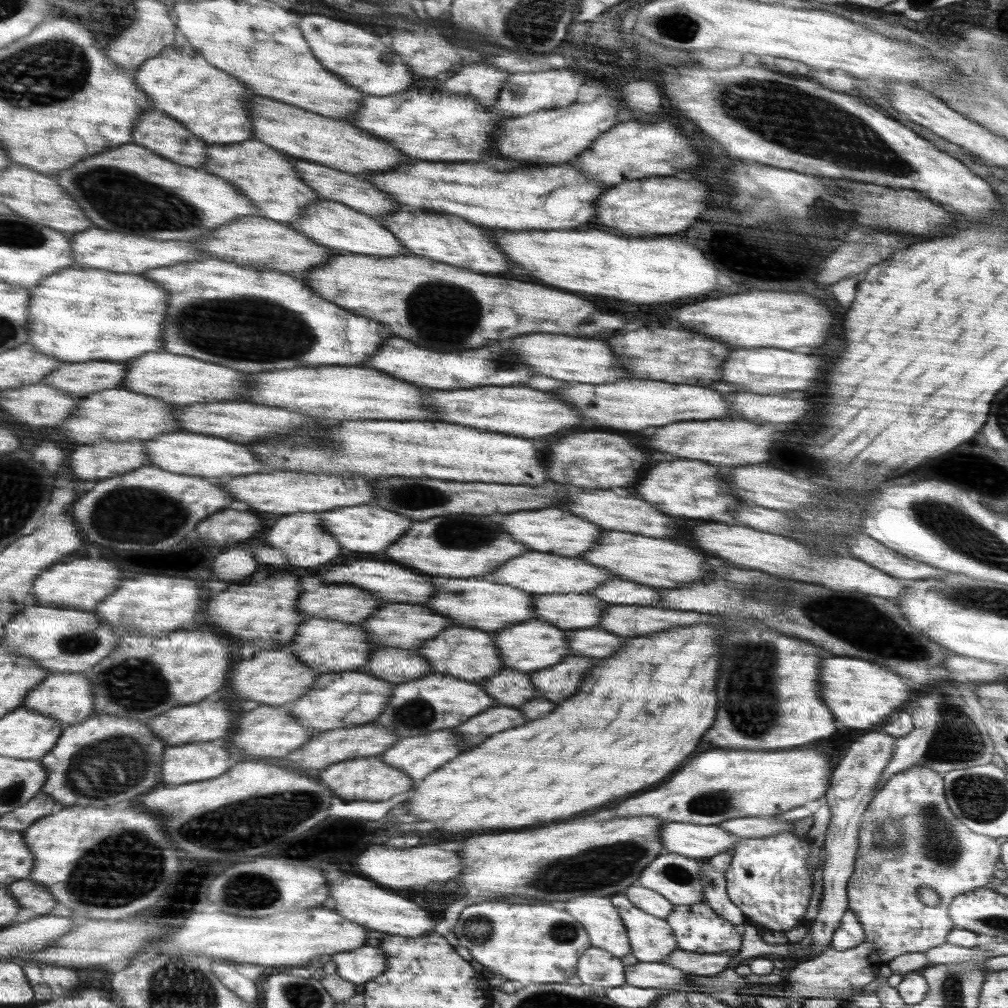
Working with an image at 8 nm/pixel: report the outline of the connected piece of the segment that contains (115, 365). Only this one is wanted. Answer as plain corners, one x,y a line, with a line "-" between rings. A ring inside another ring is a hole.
78,362
68,364
66,368
62,368
62,372
52,372
52,378
46,382
84,396
124,384
128,370
128,362

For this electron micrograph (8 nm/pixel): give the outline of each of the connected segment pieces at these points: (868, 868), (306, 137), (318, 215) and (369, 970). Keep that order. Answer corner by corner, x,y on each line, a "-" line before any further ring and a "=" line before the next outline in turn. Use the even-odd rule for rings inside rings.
916,766
904,772
890,776
889,782
884,784
876,794
873,802
866,807
860,825
860,839
858,843
857,862
854,874
850,877
848,886
849,910
852,910
862,924
865,939
860,946
838,950
829,947
820,956
807,958
806,962
788,969
785,978
790,984
790,992
800,994
804,998
839,998
849,999
854,997
856,990
870,984
876,976
868,976
868,966
876,972
880,966
888,964
896,956
911,952
925,952
948,942
948,936
954,928
950,919
949,907
953,900
960,894
972,892
978,888
986,888
994,877
996,863
1000,862
1001,840
987,836
980,836
972,840
974,832
966,830
966,826
958,821
958,817
949,807
945,799
945,782
943,774
934,772
930,768
-
887,820
897,823
898,843
888,847
884,845
881,827
-
930,887
939,894
936,906
928,906
918,900
918,888
=
270,98
254,100
254,138
266,144
274,144
274,148
282,148
282,152
290,152
292,156
314,160
332,168
342,168
342,172
352,174
378,174
398,168
400,164
414,162
406,158
402,150
394,148
378,136
358,130
348,122
330,120
320,114
=
336,202
314,204
314,208
306,208
306,216
302,216
302,220
290,224
298,224
298,228
306,232
306,236
314,236
314,240
318,240
320,244
334,246
336,250
348,250
354,254
376,254
376,256
410,254
408,248
404,248
402,242
390,230
380,226
374,218
356,212
344,204
336,204
=
374,946
340,952
332,959
336,963
336,973
356,986
380,976
386,970
386,956

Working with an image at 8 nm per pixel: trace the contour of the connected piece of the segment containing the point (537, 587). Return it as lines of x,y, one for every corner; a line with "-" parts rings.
532,552
530,556
520,556
518,560
512,560
512,564
508,564
506,568
498,568
498,572
494,572
494,578
500,584
510,584
536,594
562,594
562,592
584,594
596,590
604,582
614,580
614,576
606,568
588,564
578,558
564,558
546,552

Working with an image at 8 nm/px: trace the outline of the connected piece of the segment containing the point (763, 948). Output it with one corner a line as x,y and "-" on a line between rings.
745,923
745,932
742,934
742,948
739,954
733,958
728,967
735,969
738,964
741,964
743,961
762,956
762,954
776,954
784,957
789,954
790,948
803,948
810,943
812,943
810,932
808,932
800,942
796,943
787,942
785,940
781,943
785,945
762,942
762,936
760,936
758,930
751,923

